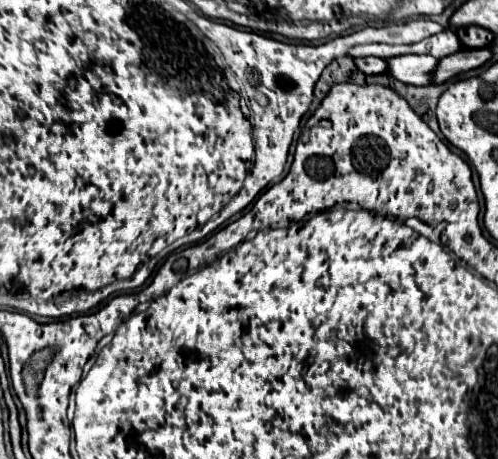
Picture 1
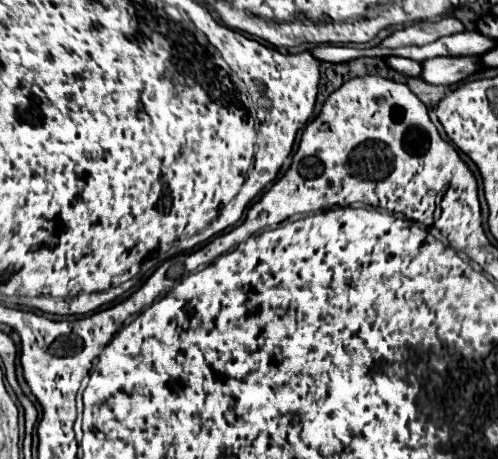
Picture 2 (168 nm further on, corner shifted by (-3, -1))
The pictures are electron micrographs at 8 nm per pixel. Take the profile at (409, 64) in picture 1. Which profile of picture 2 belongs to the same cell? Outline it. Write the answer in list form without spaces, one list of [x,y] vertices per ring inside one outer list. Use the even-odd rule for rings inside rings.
[[[478,56],[468,58],[432,58],[422,62],[422,80],[428,84],[456,84],[482,68]]]

